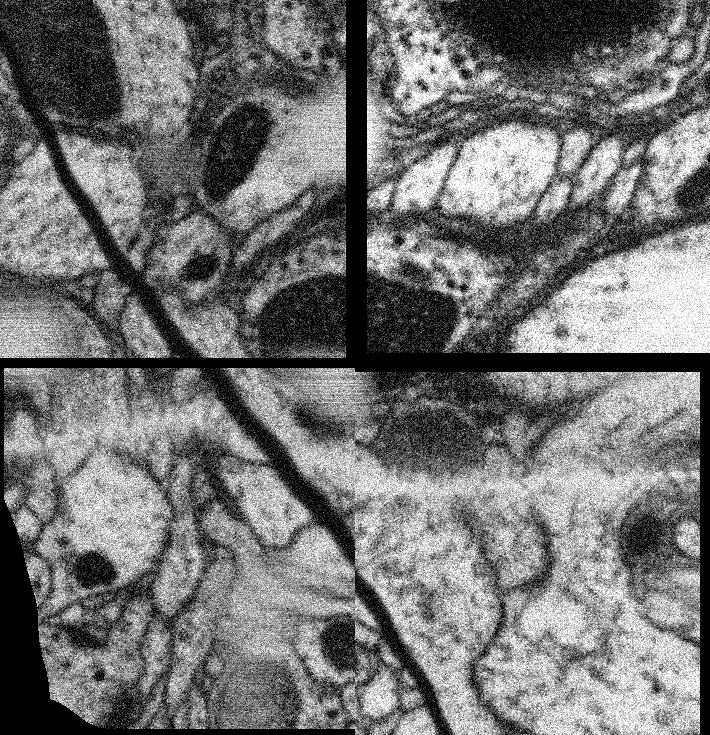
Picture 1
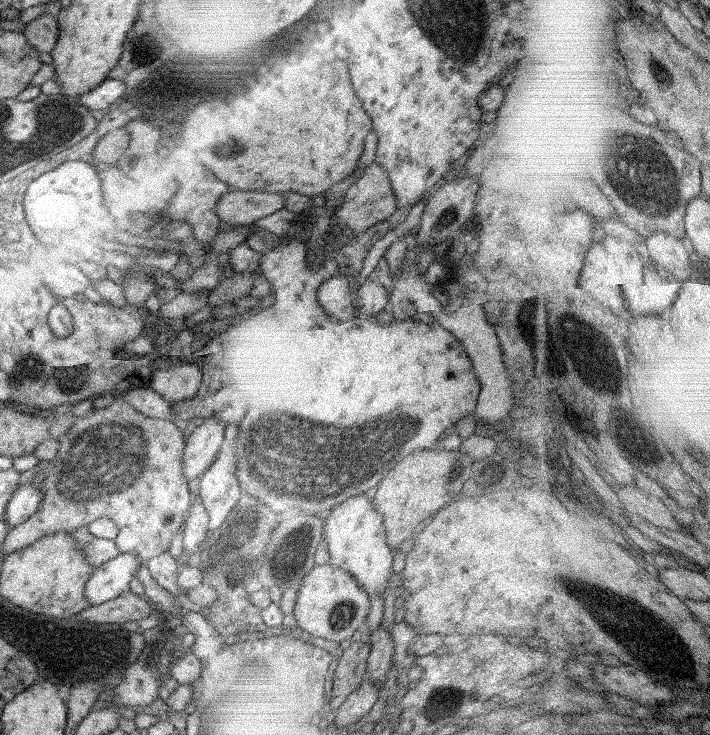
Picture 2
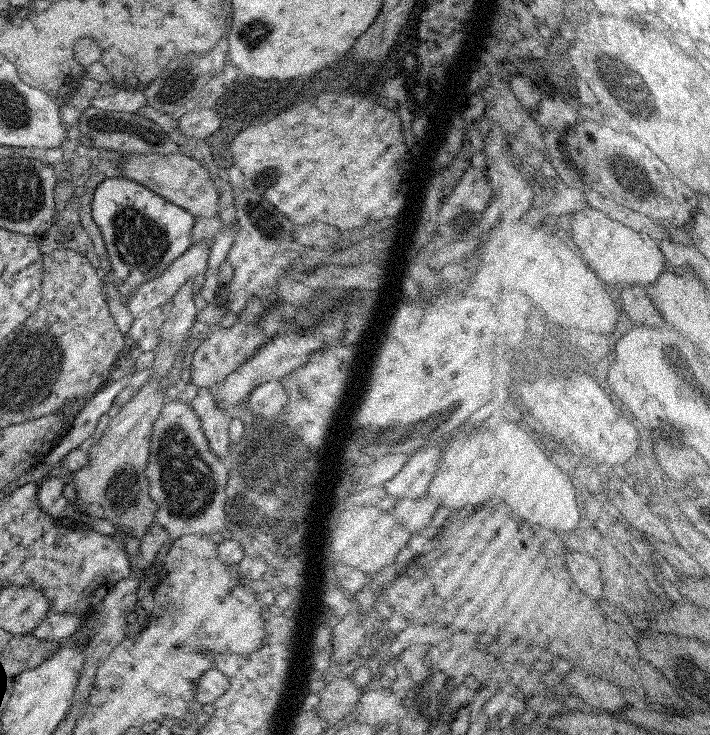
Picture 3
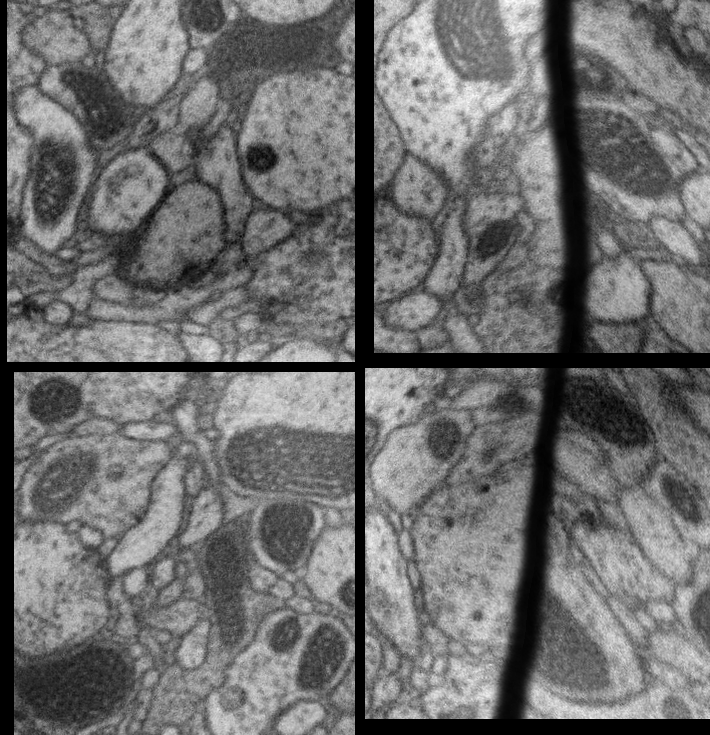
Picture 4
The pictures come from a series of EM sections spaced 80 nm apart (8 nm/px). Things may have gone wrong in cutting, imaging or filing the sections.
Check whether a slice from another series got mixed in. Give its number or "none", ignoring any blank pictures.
1

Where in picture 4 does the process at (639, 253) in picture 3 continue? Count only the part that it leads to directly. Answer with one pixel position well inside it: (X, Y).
(616, 292)

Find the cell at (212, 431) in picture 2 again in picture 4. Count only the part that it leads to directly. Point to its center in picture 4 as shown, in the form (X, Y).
(144, 542)

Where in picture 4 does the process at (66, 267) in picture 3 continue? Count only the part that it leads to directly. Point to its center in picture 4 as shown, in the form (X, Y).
(37, 381)

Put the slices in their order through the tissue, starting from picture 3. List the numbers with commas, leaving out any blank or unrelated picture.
3, 2, 4

